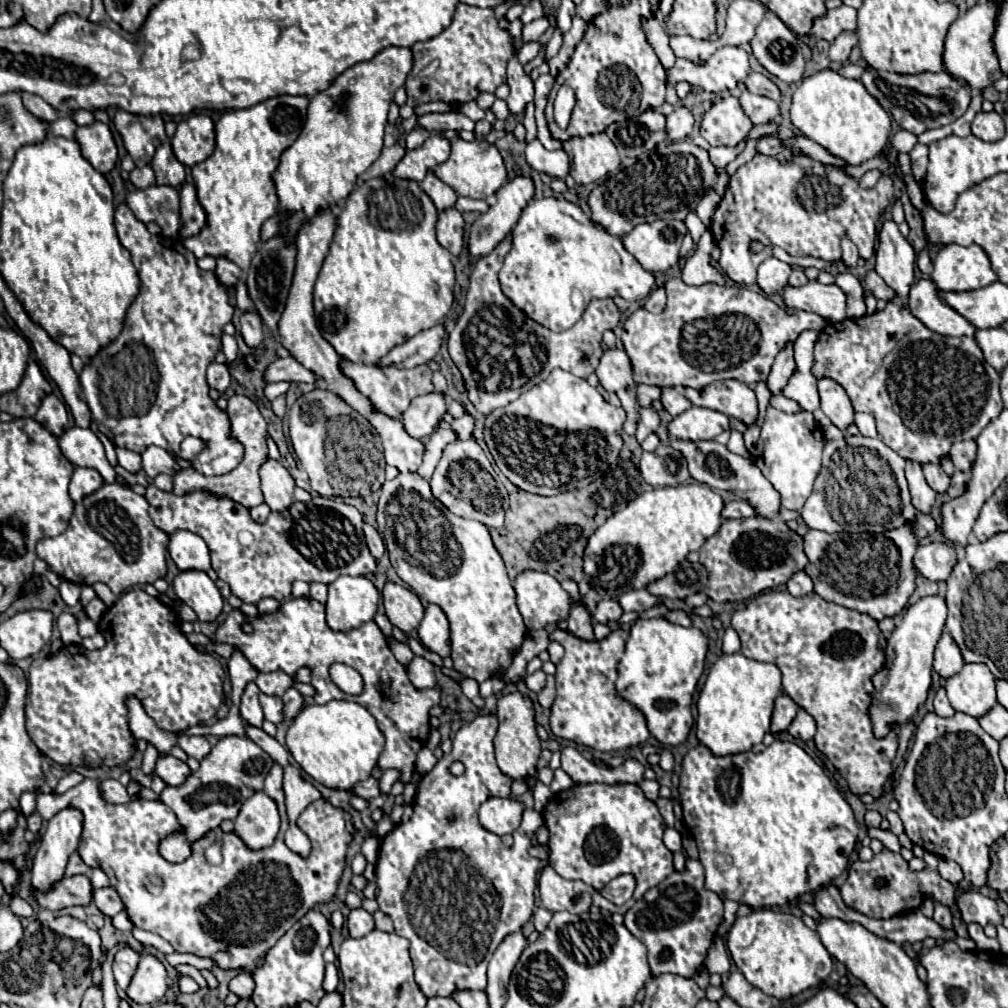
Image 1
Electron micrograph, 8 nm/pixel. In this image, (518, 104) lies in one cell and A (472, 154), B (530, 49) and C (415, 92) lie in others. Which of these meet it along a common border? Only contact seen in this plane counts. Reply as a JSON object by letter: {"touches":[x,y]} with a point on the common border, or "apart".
{"A":"apart","B":{"touches":[519,61]},"C":{"touches":[506,68]}}

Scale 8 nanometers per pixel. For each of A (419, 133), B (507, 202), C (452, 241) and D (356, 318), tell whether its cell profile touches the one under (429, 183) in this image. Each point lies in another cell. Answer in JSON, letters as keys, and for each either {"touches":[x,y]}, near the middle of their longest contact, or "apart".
{"A":"apart","B":"apart","C":{"touches":[446,208]},"D":{"touches":[428,196]}}

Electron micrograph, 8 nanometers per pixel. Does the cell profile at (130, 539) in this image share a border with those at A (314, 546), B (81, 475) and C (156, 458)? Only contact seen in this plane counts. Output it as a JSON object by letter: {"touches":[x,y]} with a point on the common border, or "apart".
{"A":{"touches":[152,519]},"B":{"touches":[90,493]},"C":"apart"}

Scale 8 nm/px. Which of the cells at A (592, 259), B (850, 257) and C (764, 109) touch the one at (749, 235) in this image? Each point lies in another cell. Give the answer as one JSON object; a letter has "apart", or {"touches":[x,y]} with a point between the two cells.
{"A":"apart","B":{"touches":[852,243]},"C":"apart"}

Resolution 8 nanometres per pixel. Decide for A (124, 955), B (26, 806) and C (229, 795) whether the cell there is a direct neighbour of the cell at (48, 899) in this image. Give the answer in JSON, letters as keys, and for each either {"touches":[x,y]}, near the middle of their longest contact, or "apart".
{"A":"apart","B":"apart","C":"apart"}

